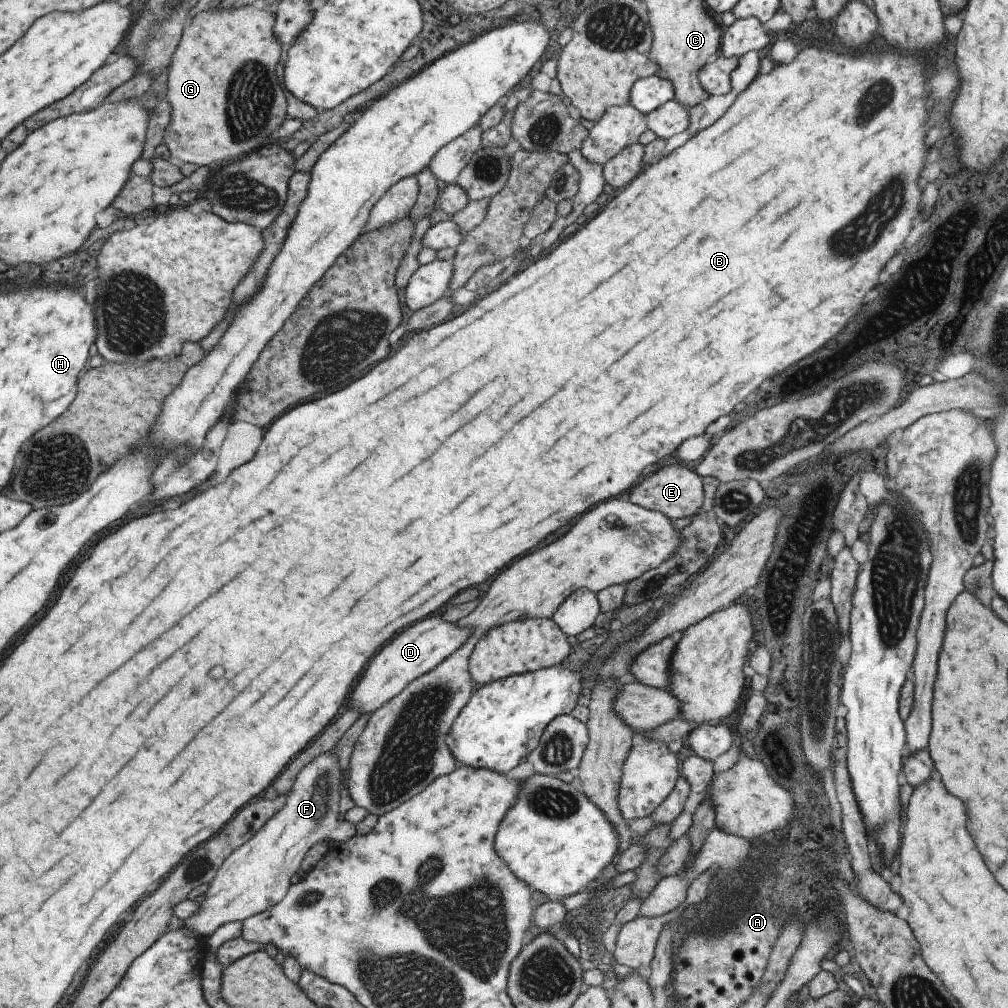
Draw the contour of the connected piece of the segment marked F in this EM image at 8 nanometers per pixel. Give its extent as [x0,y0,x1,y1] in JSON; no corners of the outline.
[178,751,355,940]

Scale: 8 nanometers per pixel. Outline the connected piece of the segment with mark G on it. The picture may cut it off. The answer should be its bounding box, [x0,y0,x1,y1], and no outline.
[165,5,286,167]

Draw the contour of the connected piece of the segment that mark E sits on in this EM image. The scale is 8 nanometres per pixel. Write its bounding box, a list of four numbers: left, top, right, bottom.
[629,464,702,521]

